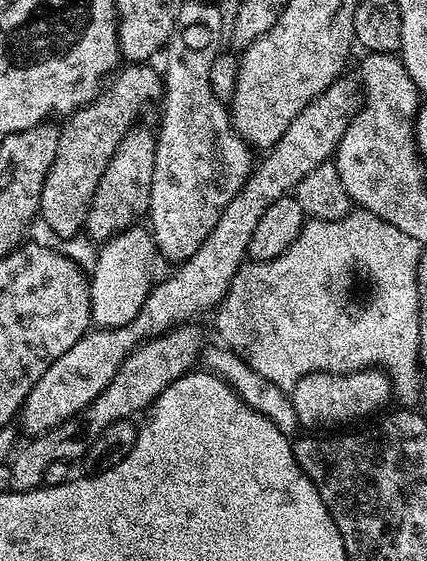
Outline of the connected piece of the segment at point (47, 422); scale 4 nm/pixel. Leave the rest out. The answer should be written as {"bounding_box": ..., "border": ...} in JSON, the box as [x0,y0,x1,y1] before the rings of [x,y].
{"bounding_box":[20,77,352,436],"border":[[[342,77],[335,79],[331,87],[324,89],[315,99],[310,100],[310,104],[290,122],[288,129],[284,129],[280,141],[276,141],[273,147],[269,148],[265,154],[267,156],[261,161],[259,167],[257,164],[251,170],[250,176],[246,178],[242,188],[235,193],[232,201],[228,201],[224,213],[220,213],[220,217],[216,221],[216,229],[212,229],[212,233],[208,233],[208,237],[204,237],[204,245],[200,245],[200,249],[196,249],[196,253],[192,253],[192,257],[183,259],[181,263],[177,264],[171,270],[174,272],[163,283],[155,282],[153,284],[151,293],[144,301],[140,313],[136,313],[136,317],[131,323],[125,323],[122,327],[87,331],[80,337],[80,341],[76,341],[76,345],[72,345],[72,349],[68,349],[68,353],[64,353],[64,357],[56,360],[43,373],[40,381],[36,381],[34,388],[26,394],[26,399],[20,408],[23,436],[42,435],[46,431],[51,431],[53,427],[61,427],[64,421],[68,421],[73,415],[80,413],[80,409],[87,407],[105,389],[108,381],[112,381],[112,377],[122,368],[122,362],[147,337],[162,335],[165,331],[171,331],[173,327],[180,327],[184,323],[197,320],[197,315],[202,315],[205,311],[213,312],[217,308],[226,295],[226,290],[230,288],[230,282],[234,280],[235,272],[247,258],[252,233],[259,220],[262,219],[263,213],[268,209],[268,205],[272,205],[272,201],[278,201],[280,197],[291,194],[303,176],[310,173],[316,165],[327,162],[333,156],[338,145],[338,138],[344,133],[348,116],[352,111],[350,95],[346,92],[344,80],[345,78]]]}

